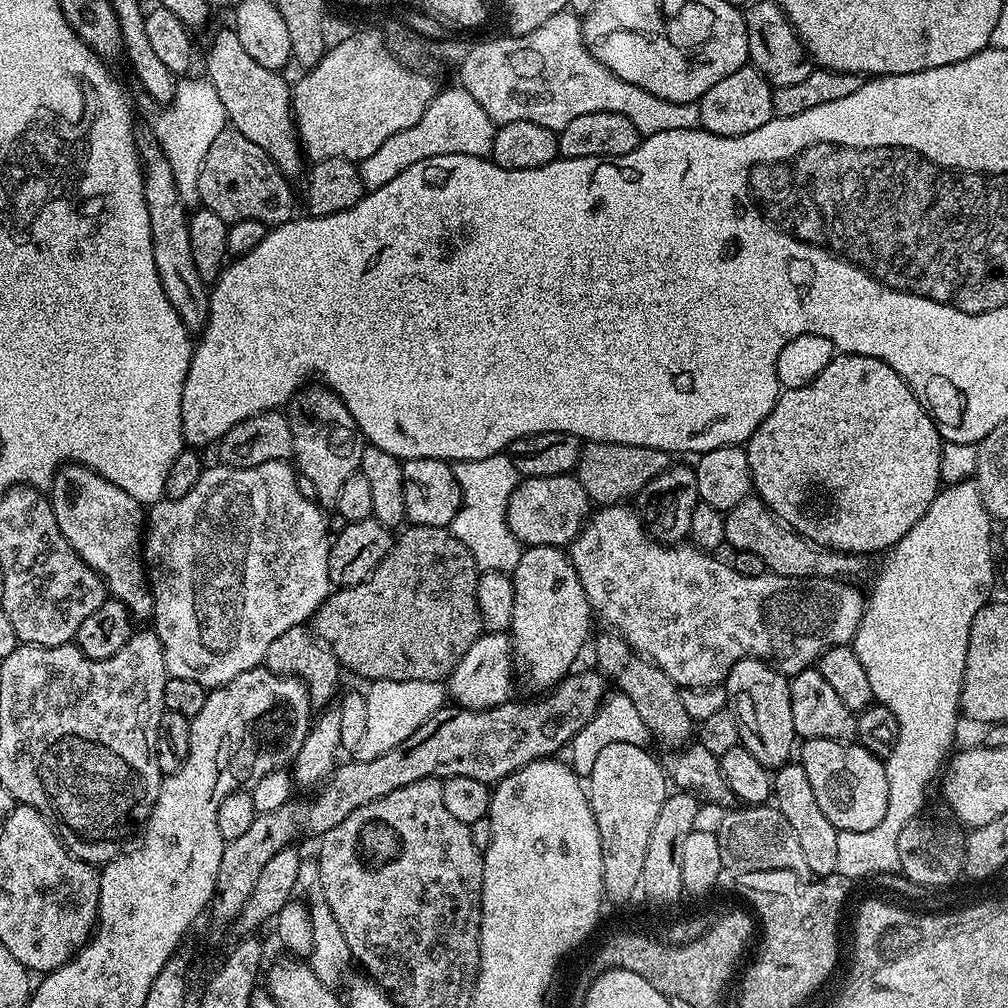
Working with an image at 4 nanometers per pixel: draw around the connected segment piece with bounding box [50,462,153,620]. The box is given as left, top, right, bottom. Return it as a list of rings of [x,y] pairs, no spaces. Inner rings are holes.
[[[69,462],[56,471],[50,485],[52,513],[72,551],[104,581],[111,597],[122,601],[135,619],[153,617],[153,596],[143,563],[145,509],[126,490],[114,486],[85,464]]]

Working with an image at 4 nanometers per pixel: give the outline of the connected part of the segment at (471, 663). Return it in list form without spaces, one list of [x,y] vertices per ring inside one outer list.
[[[485,631],[462,654],[458,666],[446,678],[446,692],[453,705],[481,712],[494,706],[502,706],[513,699],[512,676],[514,661],[512,658],[512,641],[503,632]]]

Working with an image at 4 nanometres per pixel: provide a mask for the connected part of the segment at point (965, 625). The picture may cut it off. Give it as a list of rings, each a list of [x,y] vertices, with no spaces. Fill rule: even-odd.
[[[967,480],[966,482],[949,484],[943,487],[935,496],[934,502],[914,524],[897,544],[887,553],[888,561],[884,564],[884,569],[880,572],[880,577],[876,580],[876,585],[872,588],[872,596],[867,597],[864,613],[860,619],[860,625],[856,631],[856,636],[851,642],[851,648],[858,654],[858,662],[862,662],[862,667],[866,670],[866,678],[870,681],[870,690],[872,699],[877,704],[885,704],[898,718],[898,742],[894,750],[884,760],[884,769],[886,770],[886,815],[882,817],[882,822],[874,826],[874,830],[862,830],[861,832],[842,832],[838,831],[838,866],[836,872],[845,876],[849,882],[856,882],[863,876],[879,877],[881,874],[899,873],[900,863],[898,862],[898,834],[906,826],[906,822],[916,819],[925,811],[924,799],[928,796],[928,783],[935,776],[936,771],[940,768],[940,762],[944,754],[949,750],[952,739],[956,736],[956,716],[960,712],[960,691],[964,685],[964,671],[966,670],[966,654],[968,653],[968,643],[970,642],[970,626],[974,622],[974,614],[982,610],[985,604],[993,599],[992,587],[998,584],[998,568],[992,565],[992,542],[994,546],[994,528],[992,530],[992,519],[985,504],[982,502],[980,488],[975,481]]]

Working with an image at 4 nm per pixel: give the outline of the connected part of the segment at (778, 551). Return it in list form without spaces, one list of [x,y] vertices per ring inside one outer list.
[[[749,494],[738,506],[723,513],[724,543],[729,549],[738,552],[758,554],[765,569],[774,576],[825,576],[841,582],[851,581],[863,570],[864,564],[859,555],[835,552],[833,548],[819,548],[802,534],[788,527],[760,501],[760,497]]]

